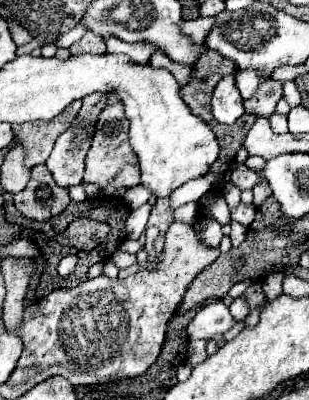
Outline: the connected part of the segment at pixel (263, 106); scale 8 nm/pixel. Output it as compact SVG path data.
M266 80L258 86L256 96L252 96L250 100L244 100L244 108L248 114L258 114L258 116L270 118L274 114L274 108L280 98L282 98L282 82Z

